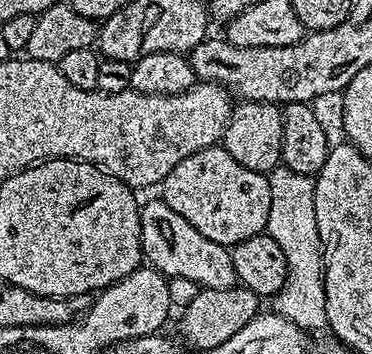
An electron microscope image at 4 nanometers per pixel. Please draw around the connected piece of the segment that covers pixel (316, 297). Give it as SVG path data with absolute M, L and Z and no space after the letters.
M281 165L269 172L272 205L268 209L268 225L265 234L271 235L284 249L286 258L286 283L272 303L276 311L291 319L296 326L305 329L326 327L326 252L320 241L320 229L316 229L316 197L314 181L304 173L292 173Z

